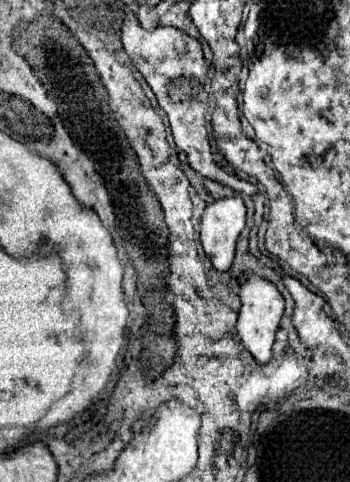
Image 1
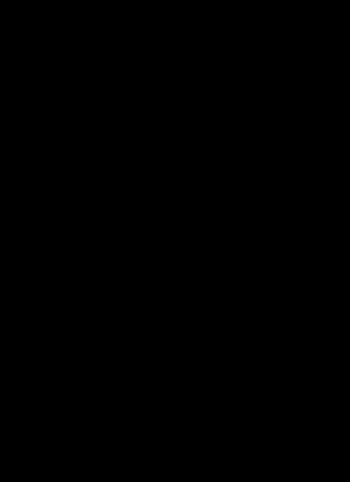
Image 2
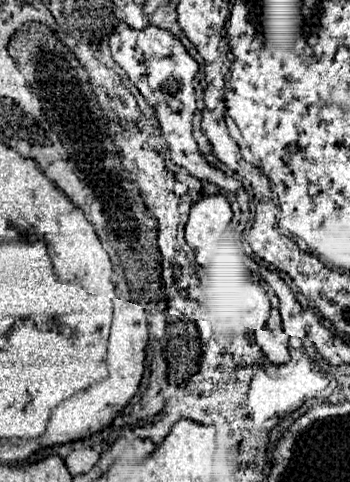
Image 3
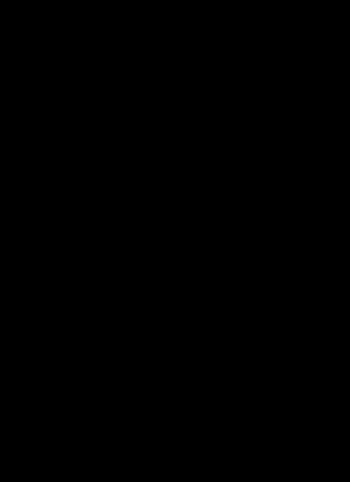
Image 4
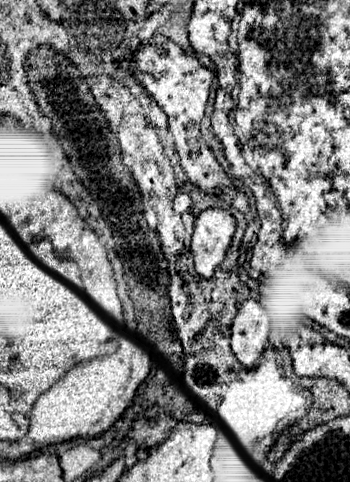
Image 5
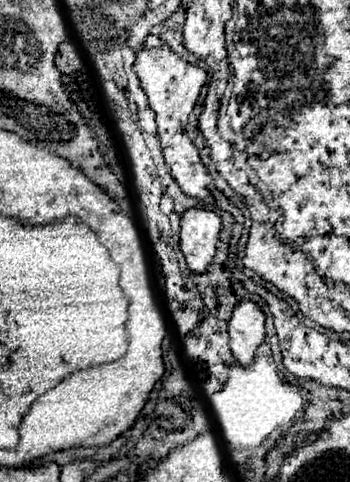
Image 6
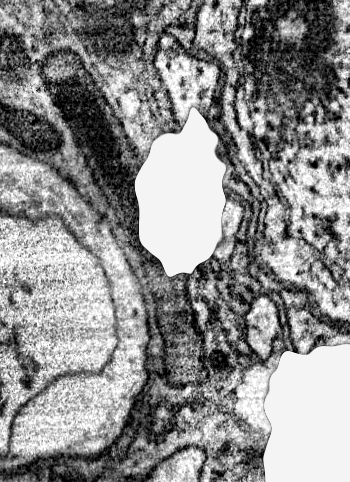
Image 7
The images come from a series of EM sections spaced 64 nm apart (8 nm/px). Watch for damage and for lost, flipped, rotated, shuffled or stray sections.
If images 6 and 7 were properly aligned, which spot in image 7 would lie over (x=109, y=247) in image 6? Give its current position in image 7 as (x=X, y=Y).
(x=92, y=254)

